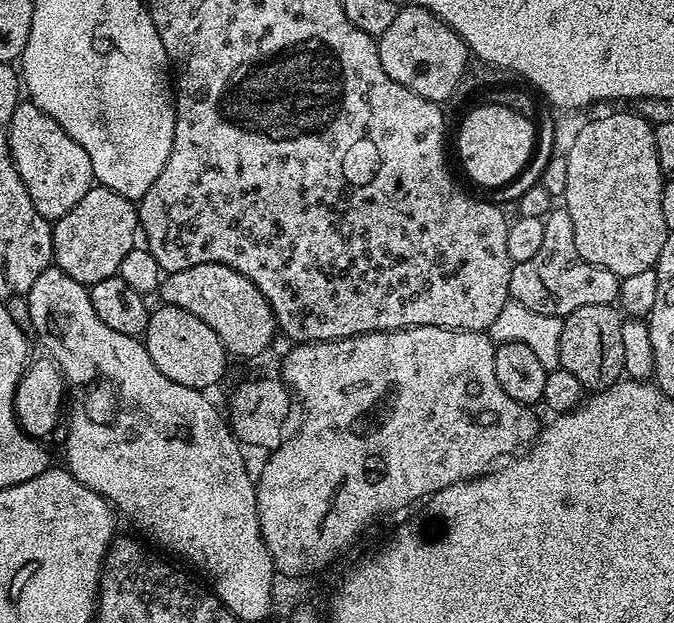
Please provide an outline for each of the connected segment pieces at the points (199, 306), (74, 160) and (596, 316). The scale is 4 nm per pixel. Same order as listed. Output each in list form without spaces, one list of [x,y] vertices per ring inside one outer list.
[[[203,264],[169,272],[161,279],[158,296],[163,303],[190,310],[194,318],[202,318],[202,322],[218,334],[225,352],[233,357],[260,356],[278,336],[272,307],[262,290],[258,290],[250,278],[225,264]]]
[[[21,102],[16,105],[12,121],[8,127],[8,145],[12,151],[12,161],[34,202],[34,210],[49,222],[61,220],[94,186],[94,169],[90,154],[84,145],[74,142],[50,114],[43,112],[38,105]]]
[[[581,306],[569,316],[563,317],[562,338],[560,339],[560,367],[570,370],[574,378],[586,390],[603,392],[625,375],[622,348],[624,320],[619,307]]]

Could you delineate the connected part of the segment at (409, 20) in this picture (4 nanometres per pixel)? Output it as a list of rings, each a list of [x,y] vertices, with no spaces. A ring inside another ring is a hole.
[[[401,7],[398,18],[378,37],[378,51],[382,70],[402,86],[414,90],[427,100],[445,102],[456,87],[461,87],[470,53],[464,39],[446,22],[442,22],[425,8]]]

